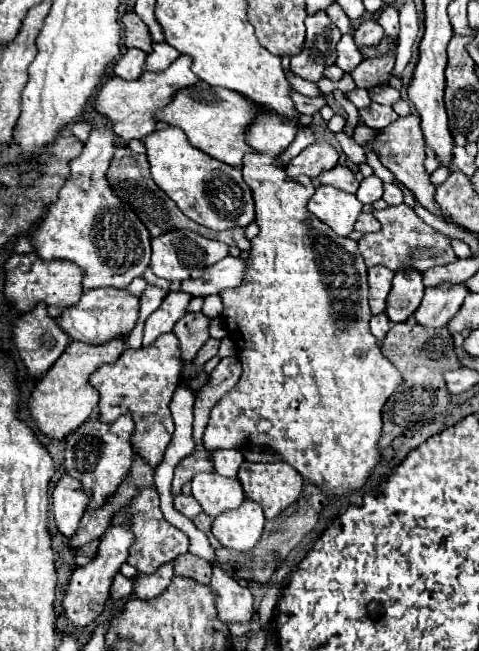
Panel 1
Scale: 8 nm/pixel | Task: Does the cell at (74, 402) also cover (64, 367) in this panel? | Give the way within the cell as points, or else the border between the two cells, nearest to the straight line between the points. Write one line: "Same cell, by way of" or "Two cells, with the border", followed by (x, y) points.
Same cell, by way of (69, 385)

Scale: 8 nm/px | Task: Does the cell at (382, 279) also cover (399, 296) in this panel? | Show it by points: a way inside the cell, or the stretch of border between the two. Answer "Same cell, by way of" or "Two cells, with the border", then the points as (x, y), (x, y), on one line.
Two cells, with the border (385, 313), (387, 307), (387, 298), (392, 288), (392, 281), (395, 272)

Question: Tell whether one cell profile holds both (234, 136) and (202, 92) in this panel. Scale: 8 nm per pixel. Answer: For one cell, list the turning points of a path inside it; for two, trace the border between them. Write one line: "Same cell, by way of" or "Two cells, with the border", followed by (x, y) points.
Same cell, by way of (219, 131), (221, 119)

